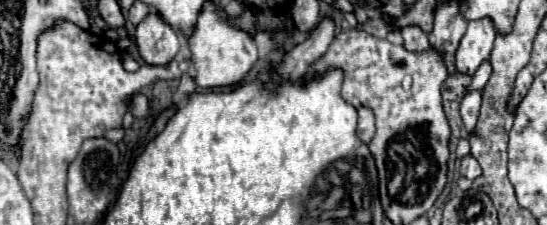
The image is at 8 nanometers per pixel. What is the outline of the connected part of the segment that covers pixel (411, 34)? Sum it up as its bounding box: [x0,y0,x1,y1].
[400,26,430,52]

